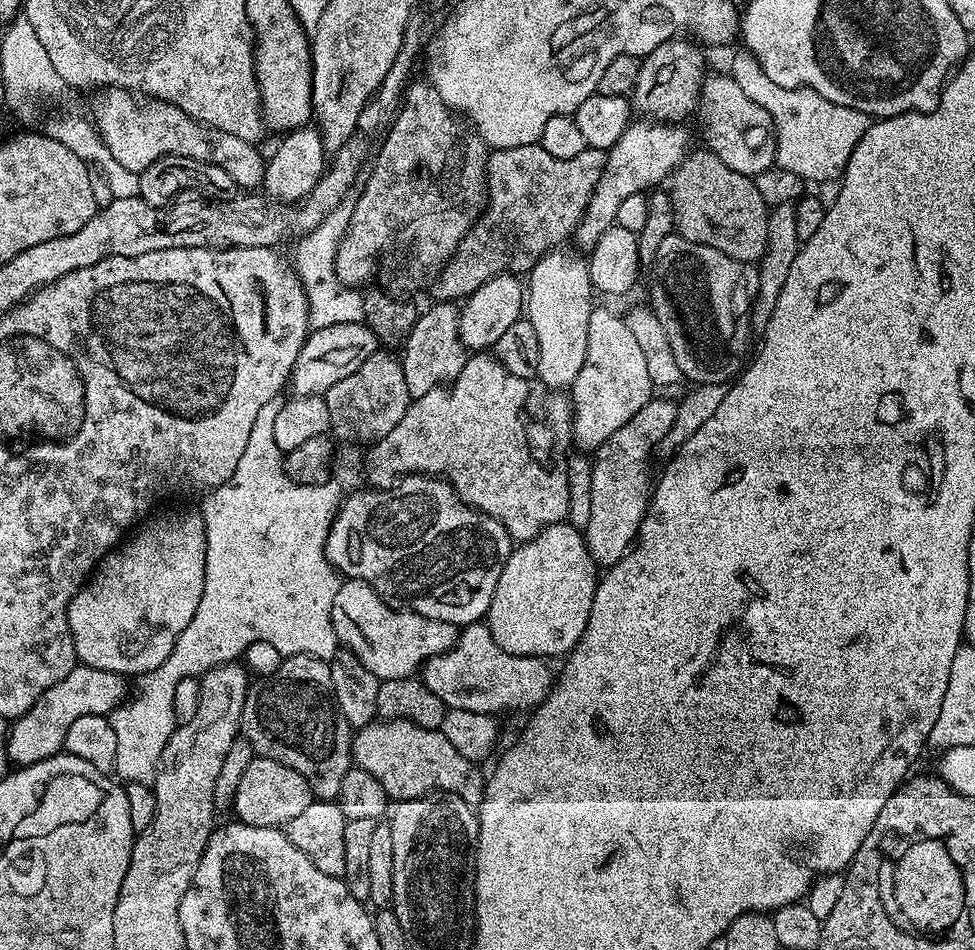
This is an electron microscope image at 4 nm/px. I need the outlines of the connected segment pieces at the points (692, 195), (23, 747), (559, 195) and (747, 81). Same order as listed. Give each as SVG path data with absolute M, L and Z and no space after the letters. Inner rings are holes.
M711 150L704 152L689 151L684 161L676 167L670 178L669 195L672 210L675 214L675 229L687 241L698 242L721 250L730 258L747 264L754 264L764 256L769 240L769 207L758 192L755 179L751 176L738 174L738 170L730 170L722 158L718 158Z
M77 663L76 668L62 678L62 682L54 682L54 686L43 692L24 714L11 721L7 735L9 761L13 765L23 766L55 756L63 749L66 730L70 730L76 719L86 718L86 714L108 716L114 708L125 702L130 692L128 684L129 681L117 672Z
M539 142L489 151L488 204L450 262L432 281L433 297L440 302L460 302L490 278L531 273L540 257L557 247L556 240L569 239L572 180L600 180L605 159L603 148L587 148L575 158L554 158ZM524 227L532 232L524 232Z
M747 50L732 60L730 75L738 86L758 106L762 106L770 114L776 127L776 163L775 167L785 168L798 174L805 182L811 180L839 181L850 162L850 154L854 146L866 134L870 117L862 110L854 110L850 106L840 106L838 102L830 102L822 98L812 88L787 88L778 86L766 76L755 56Z

